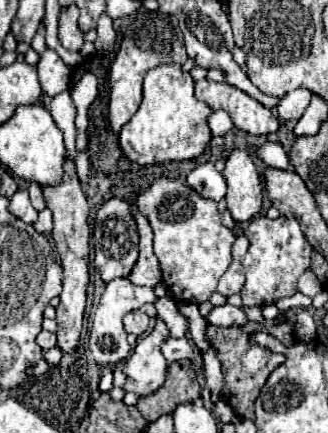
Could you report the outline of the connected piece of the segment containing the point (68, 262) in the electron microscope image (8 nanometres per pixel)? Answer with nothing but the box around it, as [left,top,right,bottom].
[43,159,89,355]

